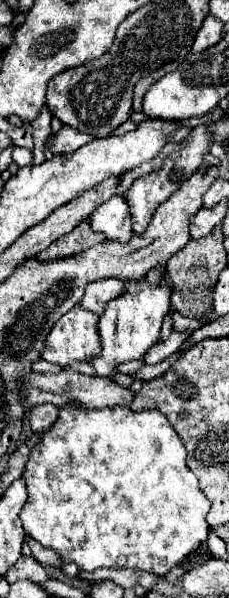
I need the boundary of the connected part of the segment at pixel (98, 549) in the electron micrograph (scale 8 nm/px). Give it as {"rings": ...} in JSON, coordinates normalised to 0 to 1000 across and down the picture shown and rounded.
{"rings":[[[293,677],[284,684],[258,687],[249,711],[179,731],[179,737],[135,751],[127,768],[109,774],[100,801],[109,801],[109,811],[127,821],[127,834],[83,861],[100,871],[109,891],[127,898],[144,898],[153,905],[170,905],[188,915],[214,915],[240,925],[258,925],[284,941],[336,941],[345,952],[362,952],[362,955],[406,955],[406,952],[441,952],[441,948],[520,948],[520,952],[563,948],[563,952],[651,955],[677,962],[721,962],[738,952],[773,948],[834,921],[852,921],[869,911],[886,911],[904,905],[904,891],[913,891],[895,861],[913,858],[921,844],[913,844],[913,834],[878,824],[860,798],[817,781],[808,761],[817,758],[808,758],[799,737],[782,734],[782,727],[764,724],[764,717],[729,704],[729,697],[703,694],[694,687],[651,684],[590,689],[555,681],[354,684],[345,677]]]}

